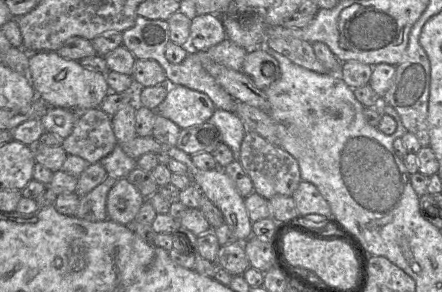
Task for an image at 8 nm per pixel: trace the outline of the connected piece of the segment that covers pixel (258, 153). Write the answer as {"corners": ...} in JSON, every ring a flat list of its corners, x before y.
{"corners":[[250,130,243,138,238,161,251,179,254,192,267,200,275,195,292,196,302,180,298,162,291,154]]}

